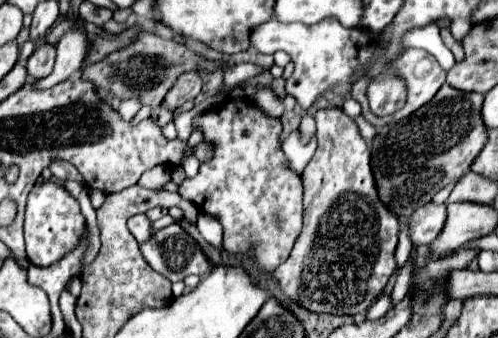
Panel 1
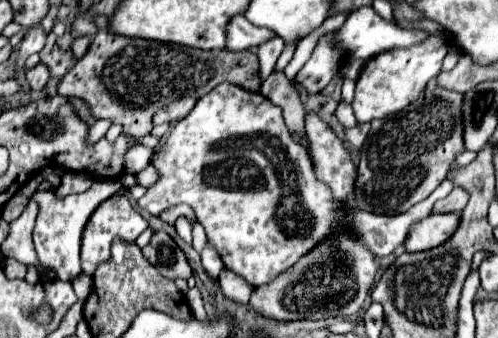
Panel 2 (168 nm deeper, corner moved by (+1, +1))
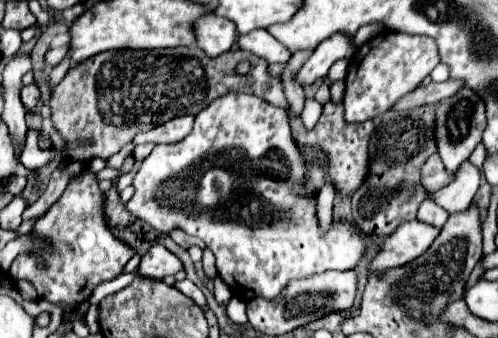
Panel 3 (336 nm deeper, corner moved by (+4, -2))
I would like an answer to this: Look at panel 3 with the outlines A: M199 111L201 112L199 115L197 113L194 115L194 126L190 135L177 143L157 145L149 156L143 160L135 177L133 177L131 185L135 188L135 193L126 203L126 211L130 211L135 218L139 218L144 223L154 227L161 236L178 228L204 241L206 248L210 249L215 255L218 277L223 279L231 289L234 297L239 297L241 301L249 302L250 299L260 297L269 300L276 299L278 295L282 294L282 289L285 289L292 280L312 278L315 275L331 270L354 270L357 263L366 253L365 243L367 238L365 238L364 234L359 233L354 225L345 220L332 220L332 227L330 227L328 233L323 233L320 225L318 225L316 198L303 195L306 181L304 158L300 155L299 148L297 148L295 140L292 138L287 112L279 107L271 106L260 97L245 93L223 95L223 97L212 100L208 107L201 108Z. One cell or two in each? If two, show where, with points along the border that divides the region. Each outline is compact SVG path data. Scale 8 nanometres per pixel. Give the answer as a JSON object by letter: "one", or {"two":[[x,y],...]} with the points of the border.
{"A":"one"}

